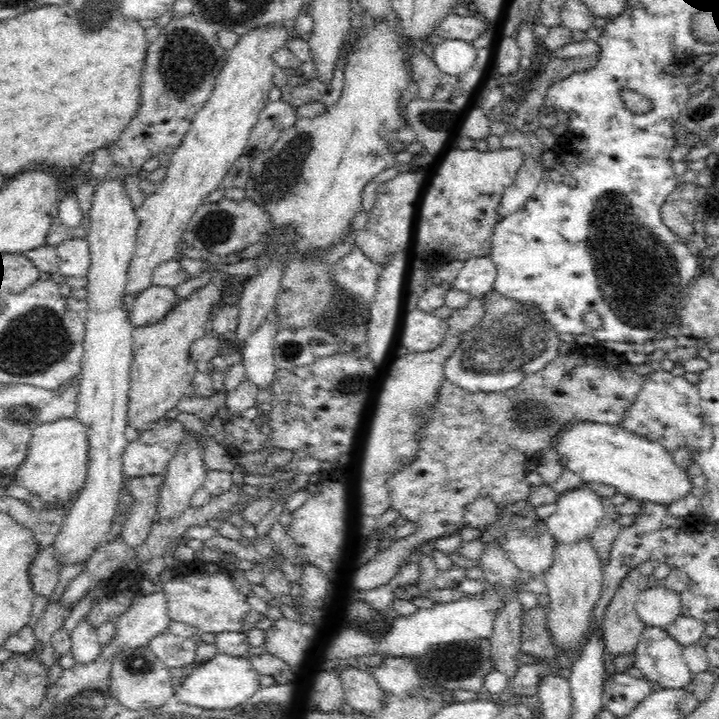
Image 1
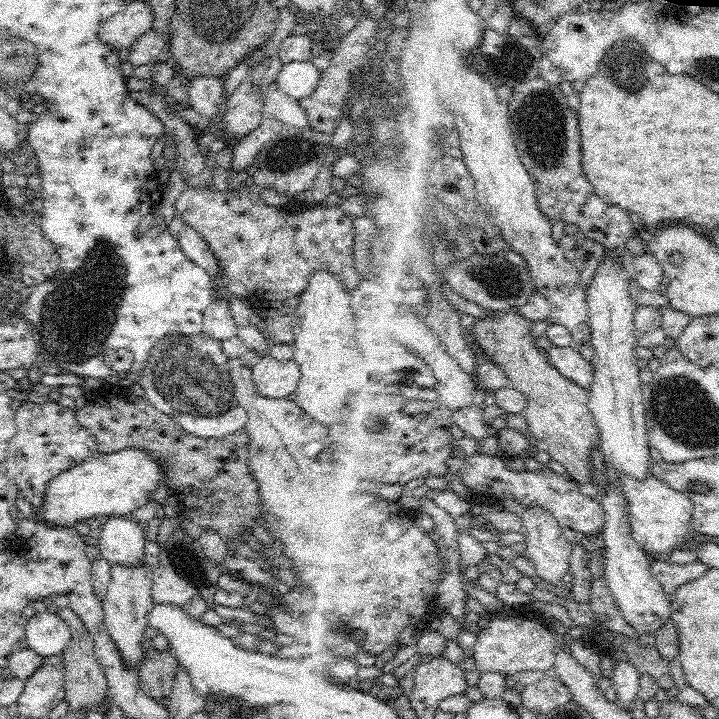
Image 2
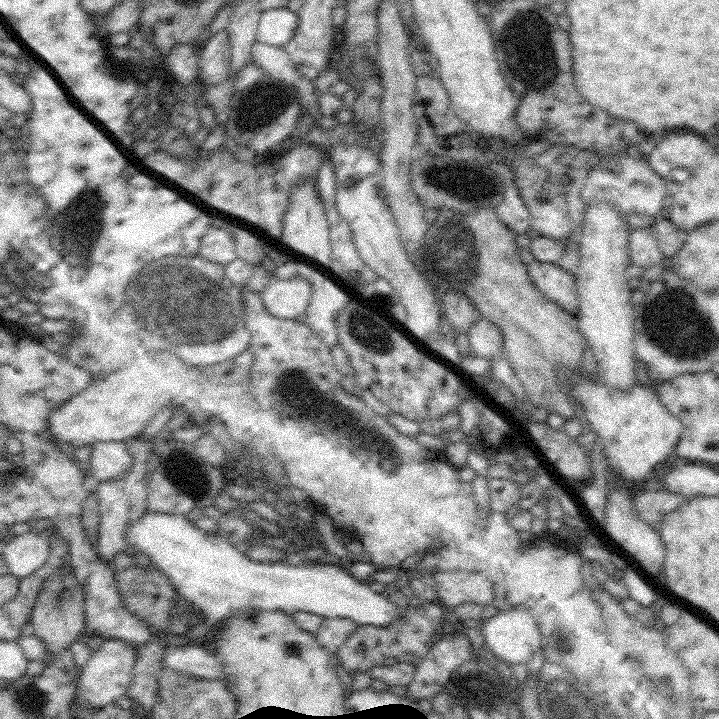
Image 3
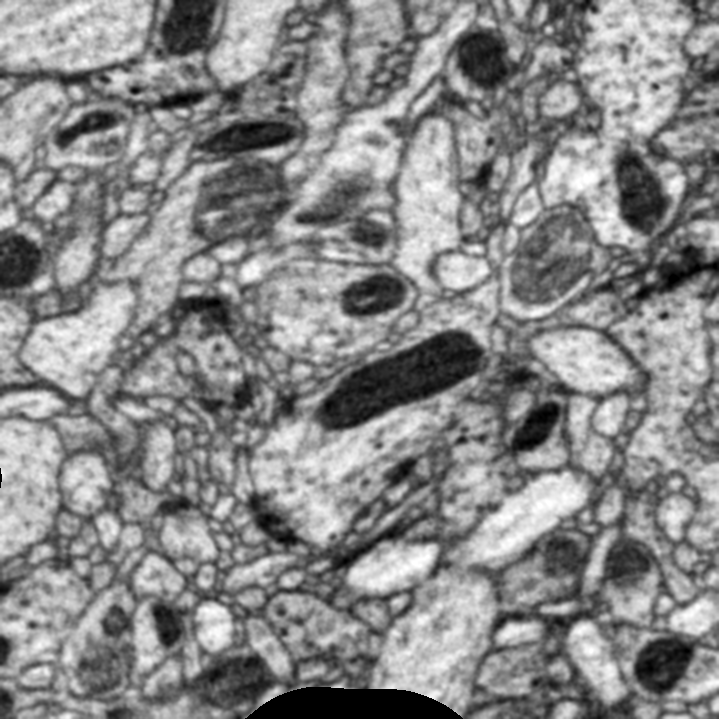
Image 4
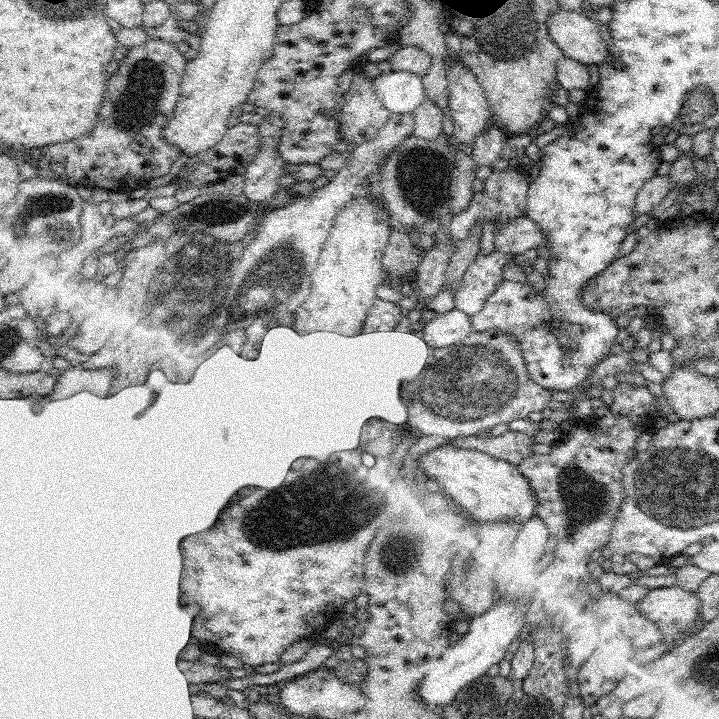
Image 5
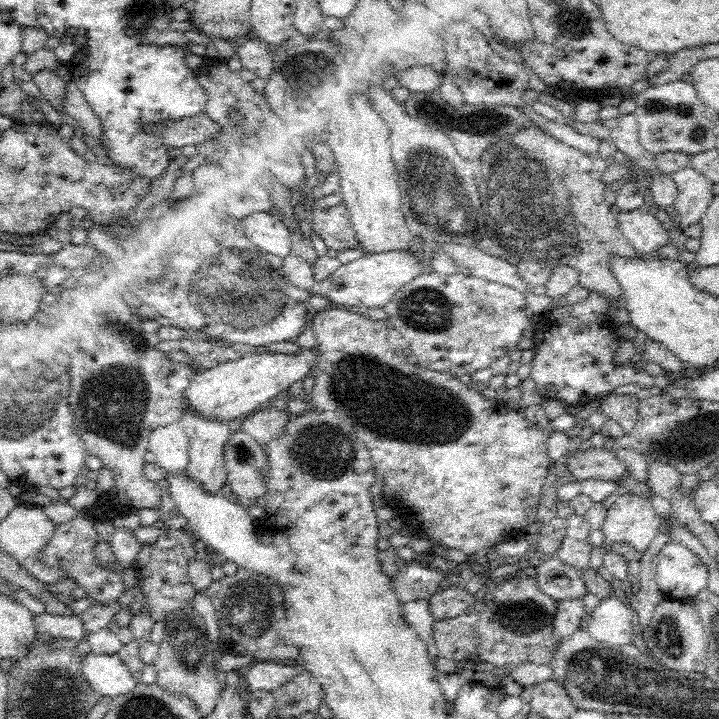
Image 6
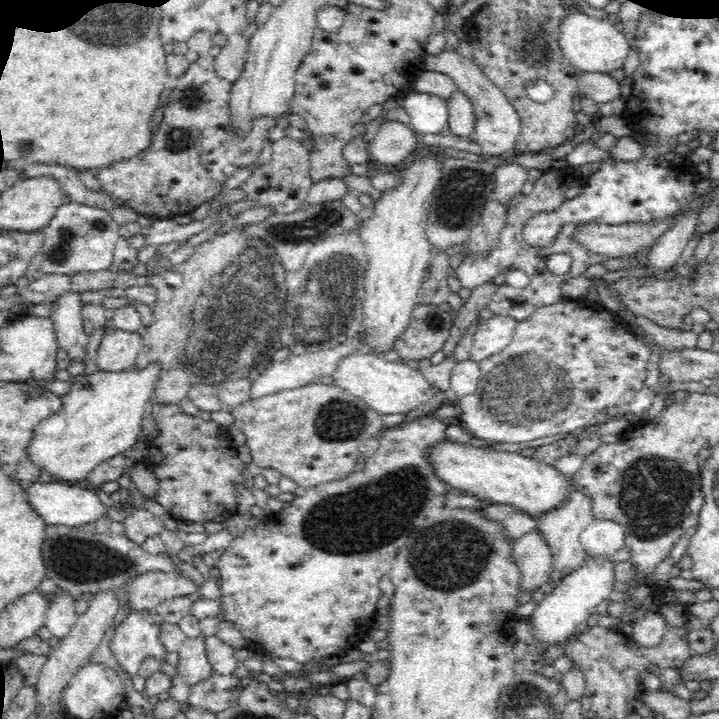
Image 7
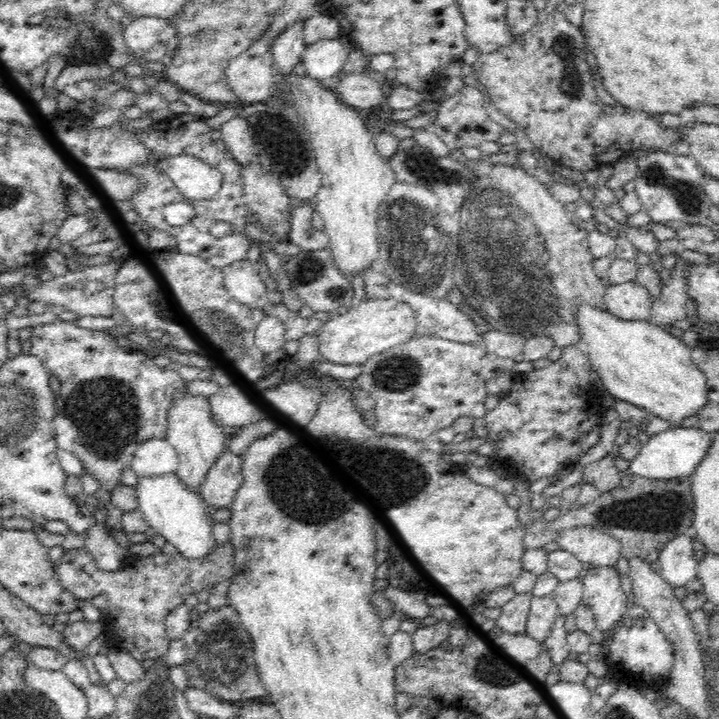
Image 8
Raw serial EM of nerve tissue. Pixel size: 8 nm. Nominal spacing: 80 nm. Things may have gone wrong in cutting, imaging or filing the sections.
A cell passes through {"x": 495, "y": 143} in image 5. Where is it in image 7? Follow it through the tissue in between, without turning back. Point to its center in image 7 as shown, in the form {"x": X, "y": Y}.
{"x": 510, "y": 179}

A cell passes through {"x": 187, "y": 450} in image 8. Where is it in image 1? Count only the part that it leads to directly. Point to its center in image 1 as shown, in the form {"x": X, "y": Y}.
{"x": 575, "y": 581}

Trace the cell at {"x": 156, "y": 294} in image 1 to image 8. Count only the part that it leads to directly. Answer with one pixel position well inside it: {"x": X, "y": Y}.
{"x": 628, "y": 302}

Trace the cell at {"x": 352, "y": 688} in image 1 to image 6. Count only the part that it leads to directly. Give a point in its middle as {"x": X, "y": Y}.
{"x": 451, "y": 602}

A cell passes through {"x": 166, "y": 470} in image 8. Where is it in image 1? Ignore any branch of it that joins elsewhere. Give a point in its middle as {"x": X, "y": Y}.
{"x": 580, "y": 510}

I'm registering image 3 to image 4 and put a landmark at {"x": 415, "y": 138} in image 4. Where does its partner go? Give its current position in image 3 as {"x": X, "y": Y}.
{"x": 319, "y": 182}

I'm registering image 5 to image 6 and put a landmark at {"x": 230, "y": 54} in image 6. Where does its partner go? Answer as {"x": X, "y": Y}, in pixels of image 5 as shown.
{"x": 507, "y": 151}

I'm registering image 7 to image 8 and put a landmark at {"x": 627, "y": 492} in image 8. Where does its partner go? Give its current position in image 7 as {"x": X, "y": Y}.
{"x": 115, "y": 542}

